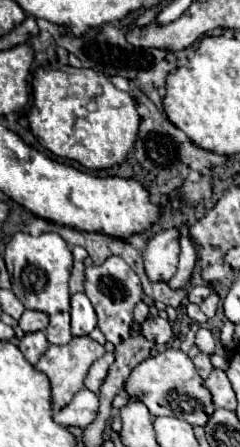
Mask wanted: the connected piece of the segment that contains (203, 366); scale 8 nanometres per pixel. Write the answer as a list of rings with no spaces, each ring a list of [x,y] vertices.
[[[197,354],[193,358],[193,364],[195,364],[195,368],[197,368],[197,372],[199,372],[201,378],[207,378],[211,374],[211,370],[213,370],[213,364],[211,364],[211,360],[209,360],[207,354]]]

